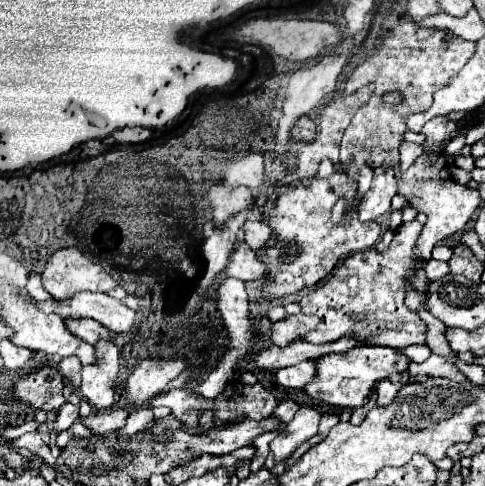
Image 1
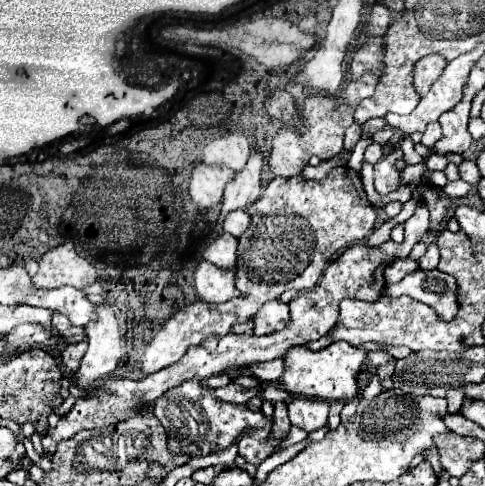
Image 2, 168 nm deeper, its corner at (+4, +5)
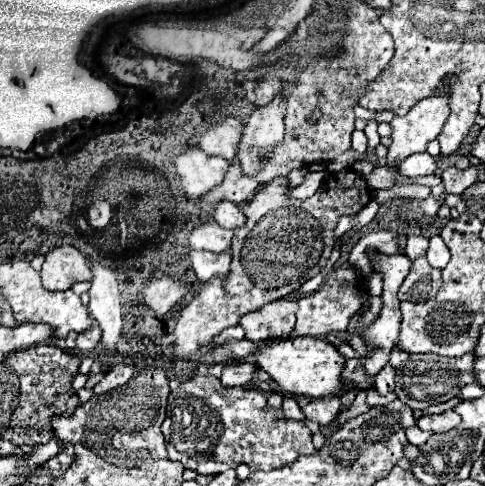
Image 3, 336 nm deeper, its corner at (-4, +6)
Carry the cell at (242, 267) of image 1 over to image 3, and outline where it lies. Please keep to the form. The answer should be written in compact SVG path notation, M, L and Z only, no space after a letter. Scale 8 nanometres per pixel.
M204 223L198 225L190 235L190 249L202 249L212 253L222 253L232 249L234 231L224 229L216 223Z

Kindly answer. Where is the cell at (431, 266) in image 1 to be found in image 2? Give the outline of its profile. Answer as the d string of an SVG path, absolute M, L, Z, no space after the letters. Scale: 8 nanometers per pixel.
M430 244L428 250L426 250L426 254L420 258L420 268L422 268L422 270L432 270L432 268L438 266L438 262L440 262L438 246L436 246L436 244Z

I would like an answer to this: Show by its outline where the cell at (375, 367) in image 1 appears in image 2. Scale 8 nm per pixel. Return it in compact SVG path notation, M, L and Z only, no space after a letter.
M334 342L324 350L312 352L306 346L292 346L288 354L284 354L284 374L280 384L286 392L304 398L318 398L318 400L352 400L358 394L356 374L364 364L366 352L354 348L346 342Z

